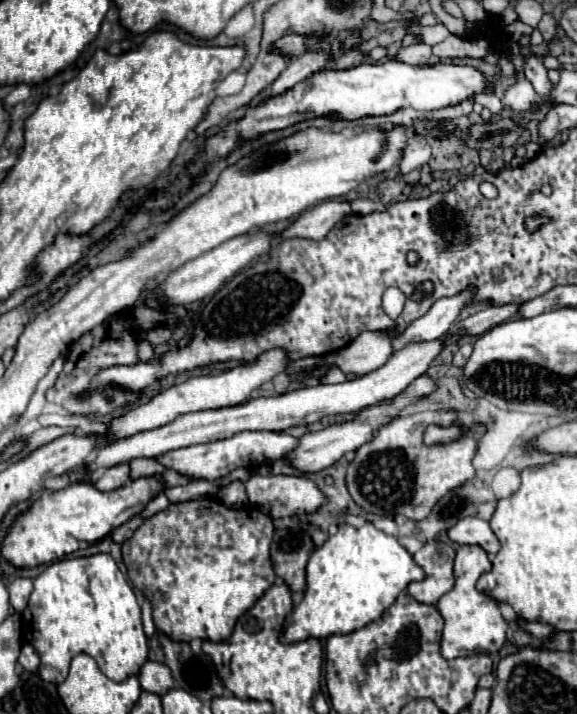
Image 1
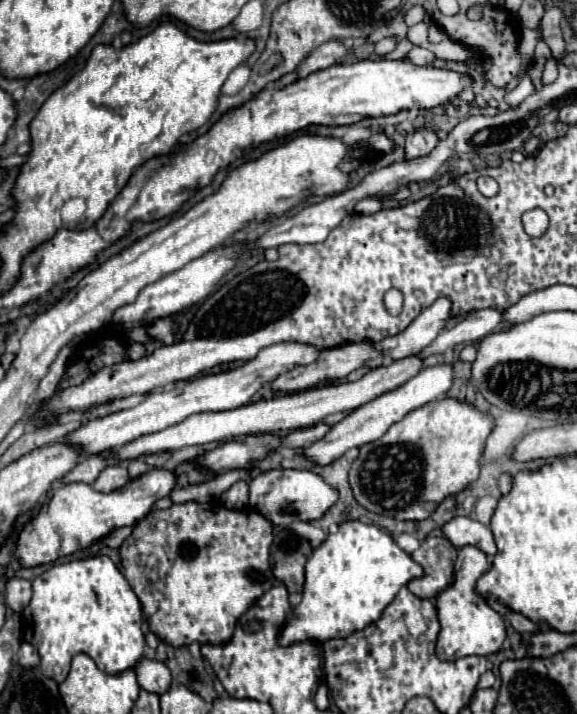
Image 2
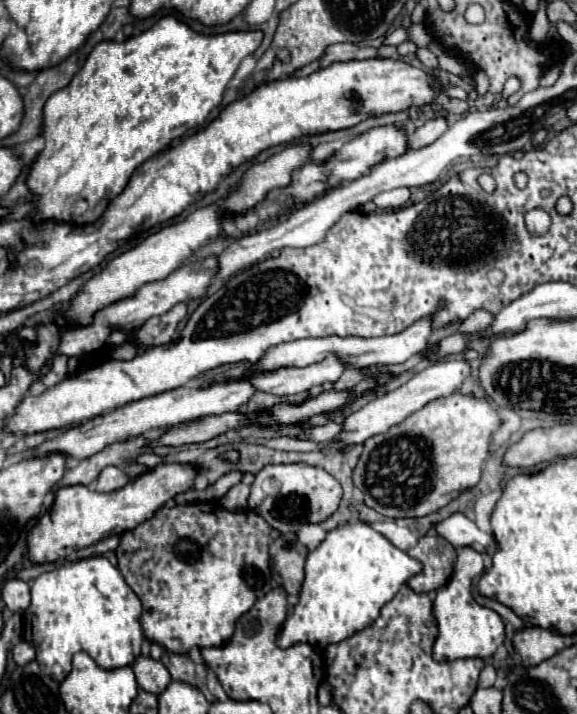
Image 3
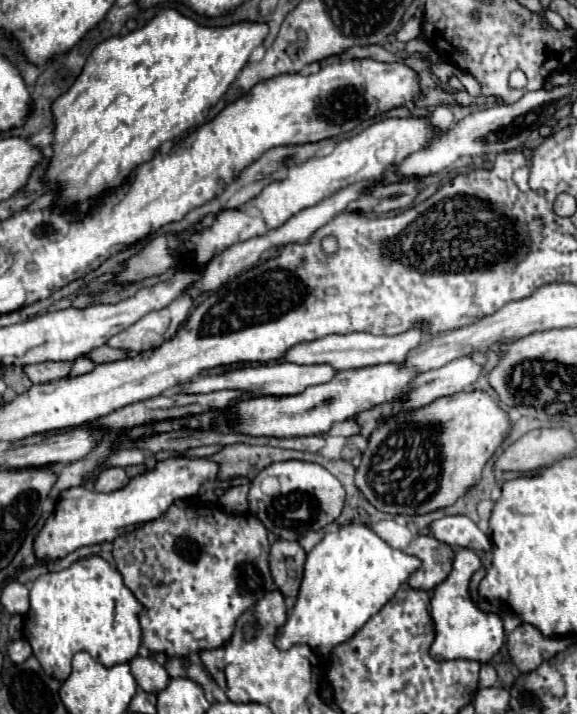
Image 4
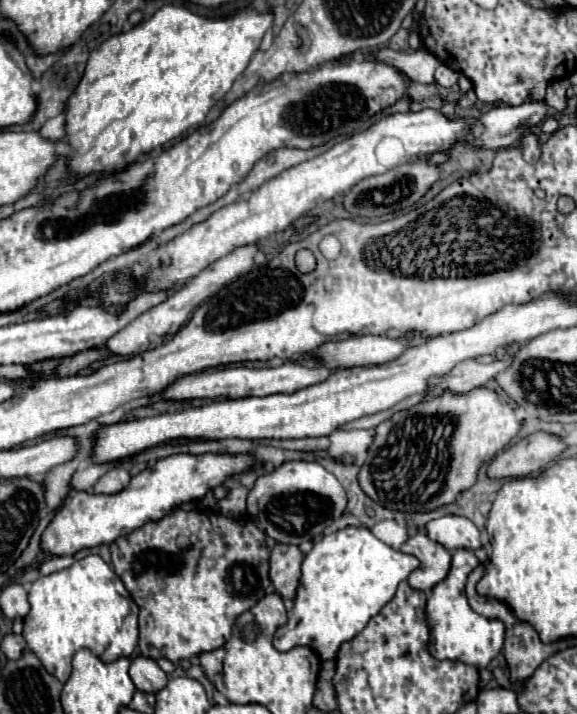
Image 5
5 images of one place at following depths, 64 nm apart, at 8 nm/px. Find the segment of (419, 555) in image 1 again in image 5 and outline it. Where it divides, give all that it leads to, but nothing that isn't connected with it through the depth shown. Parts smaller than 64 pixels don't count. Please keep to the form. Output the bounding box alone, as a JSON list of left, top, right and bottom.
[400,532,450,590]

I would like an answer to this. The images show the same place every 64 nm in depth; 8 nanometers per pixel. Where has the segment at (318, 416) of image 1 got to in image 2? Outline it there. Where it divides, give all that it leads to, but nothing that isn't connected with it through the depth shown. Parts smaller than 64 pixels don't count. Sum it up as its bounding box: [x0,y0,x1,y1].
[112,356,422,460]

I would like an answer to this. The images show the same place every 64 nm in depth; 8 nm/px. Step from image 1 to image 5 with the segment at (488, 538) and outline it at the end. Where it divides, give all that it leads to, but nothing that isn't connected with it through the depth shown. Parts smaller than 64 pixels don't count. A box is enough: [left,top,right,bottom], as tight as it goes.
[426,516,482,550]

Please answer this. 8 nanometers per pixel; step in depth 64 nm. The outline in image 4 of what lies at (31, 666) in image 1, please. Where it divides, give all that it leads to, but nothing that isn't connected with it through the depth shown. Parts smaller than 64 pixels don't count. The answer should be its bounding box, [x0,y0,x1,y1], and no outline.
[8,640,32,664]

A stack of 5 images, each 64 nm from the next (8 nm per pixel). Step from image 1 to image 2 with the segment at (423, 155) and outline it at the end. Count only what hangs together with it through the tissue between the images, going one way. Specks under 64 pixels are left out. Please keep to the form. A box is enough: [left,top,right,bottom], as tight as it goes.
[406,128,438,158]

